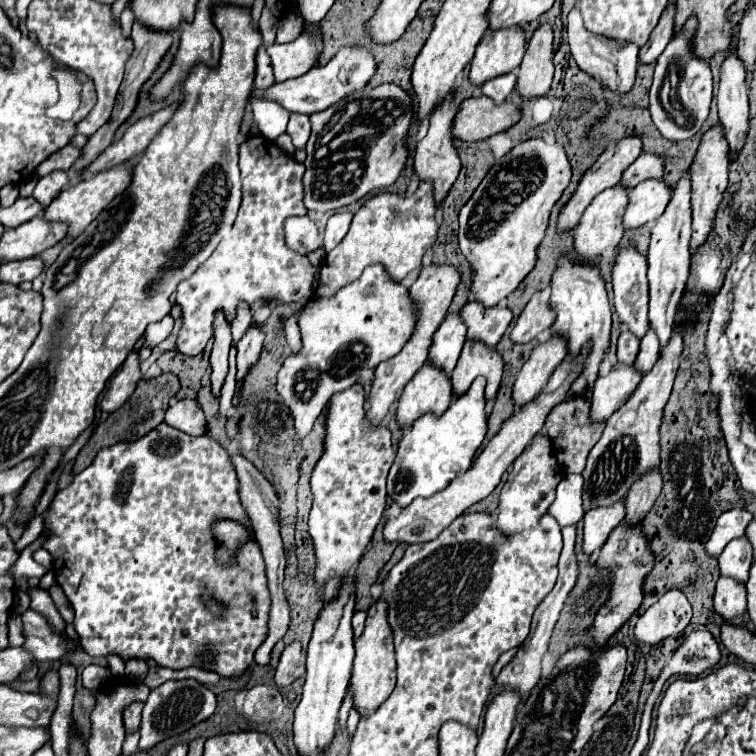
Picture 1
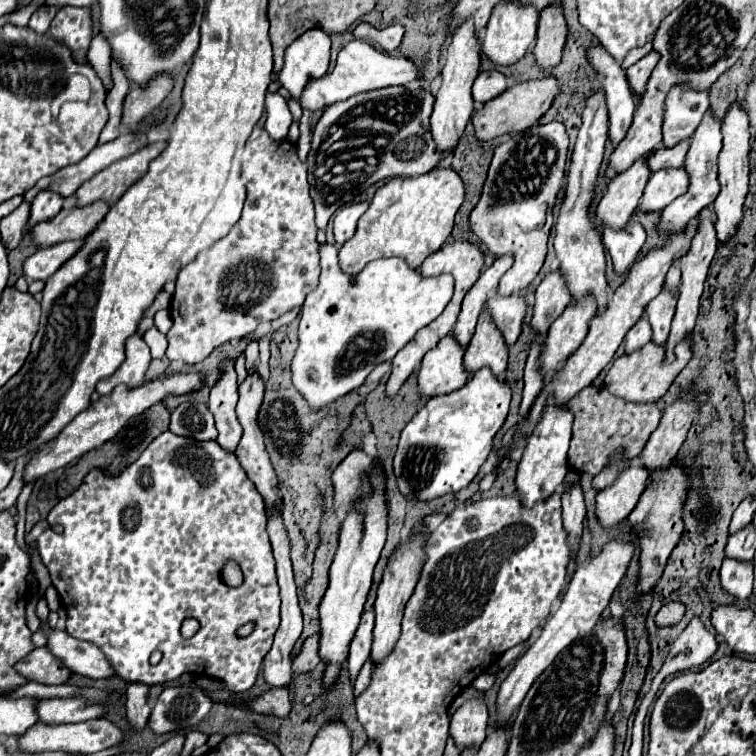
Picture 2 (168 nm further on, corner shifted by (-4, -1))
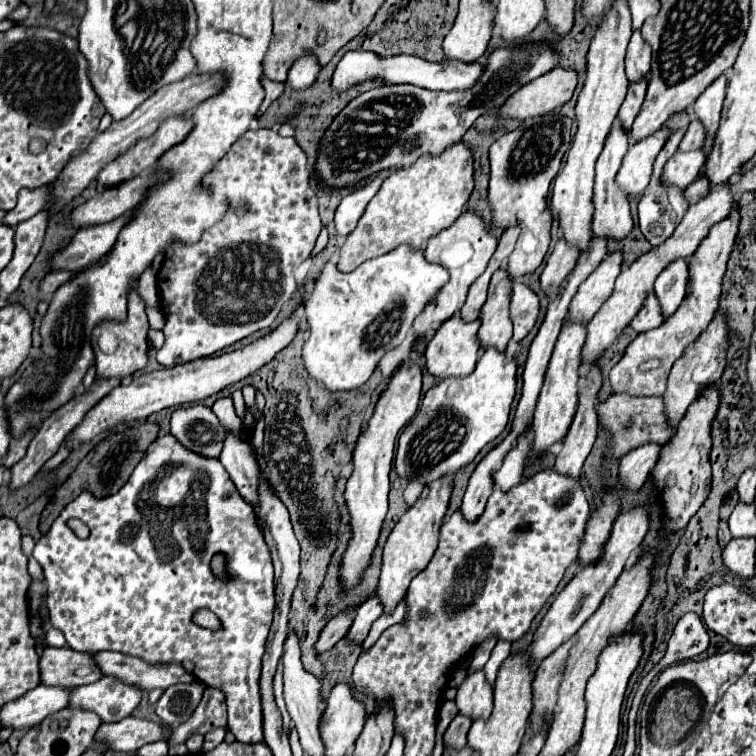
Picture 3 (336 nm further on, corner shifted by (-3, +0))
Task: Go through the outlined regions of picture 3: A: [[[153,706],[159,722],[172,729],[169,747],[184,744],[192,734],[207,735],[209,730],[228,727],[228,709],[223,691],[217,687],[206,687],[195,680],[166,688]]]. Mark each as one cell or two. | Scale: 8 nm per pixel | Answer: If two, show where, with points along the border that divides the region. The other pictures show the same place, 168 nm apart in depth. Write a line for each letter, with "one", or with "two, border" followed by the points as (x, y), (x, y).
A: two, border (205, 686), (195, 709), (186, 720), (172, 729)

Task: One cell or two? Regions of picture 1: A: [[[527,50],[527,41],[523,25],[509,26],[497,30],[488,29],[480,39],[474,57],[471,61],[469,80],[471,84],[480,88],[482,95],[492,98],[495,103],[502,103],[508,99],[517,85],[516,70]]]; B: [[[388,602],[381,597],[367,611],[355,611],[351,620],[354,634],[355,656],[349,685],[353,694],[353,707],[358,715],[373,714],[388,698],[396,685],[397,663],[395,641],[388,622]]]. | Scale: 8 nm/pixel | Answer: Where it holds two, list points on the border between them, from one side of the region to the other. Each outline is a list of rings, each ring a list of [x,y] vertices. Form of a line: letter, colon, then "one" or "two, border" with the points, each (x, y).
A: two, border (513, 71), (507, 71), (487, 79), (478, 87)
B: two, border (367, 611), (363, 629), (359, 636), (354, 639)

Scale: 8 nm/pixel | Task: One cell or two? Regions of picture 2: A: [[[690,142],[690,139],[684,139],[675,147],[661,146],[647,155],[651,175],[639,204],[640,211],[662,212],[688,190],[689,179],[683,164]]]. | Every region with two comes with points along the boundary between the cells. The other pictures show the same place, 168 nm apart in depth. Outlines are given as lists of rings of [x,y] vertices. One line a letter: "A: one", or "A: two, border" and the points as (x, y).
A: two, border (683, 166), (660, 168), (651, 173)

